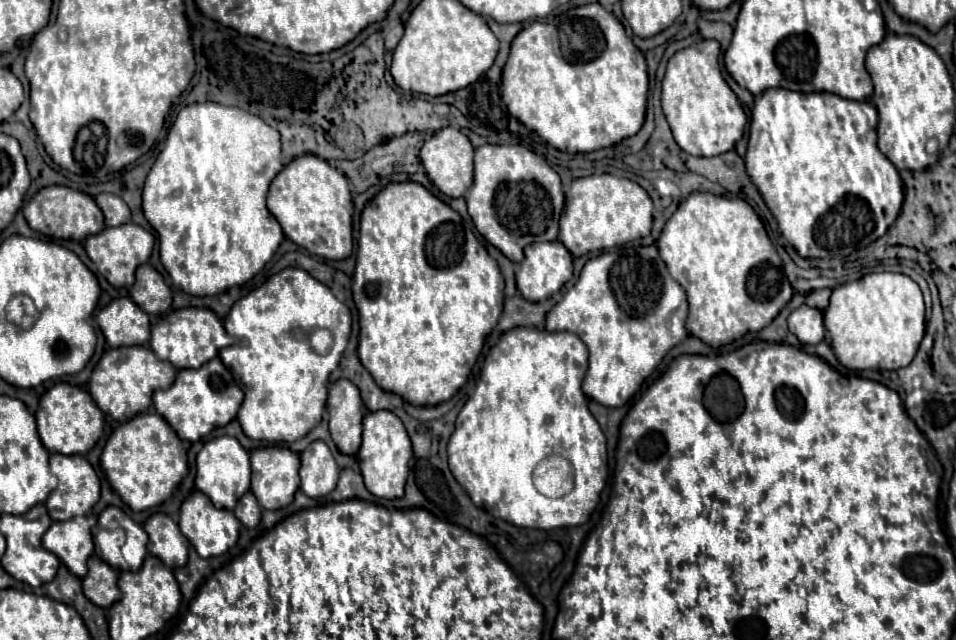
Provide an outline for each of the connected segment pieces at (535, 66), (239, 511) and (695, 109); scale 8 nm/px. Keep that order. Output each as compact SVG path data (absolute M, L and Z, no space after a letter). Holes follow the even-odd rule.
M588 3L570 9L566 15L562 14L549 23L534 21L524 27L512 41L510 57L502 71L502 99L508 111L528 129L536 131L546 143L568 153L590 153L636 135L644 123L648 89L649 77L642 51L636 49L614 13L606 11L600 3ZM574 17L586 17L592 37L588 35L588 41L584 43L584 49L580 53L576 51L574 57L564 57L559 42L558 25L563 19Z
M252 491L244 493L244 495L238 499L236 507L234 507L234 515L240 519L242 525L246 525L246 527L250 527L250 529L260 523L260 511L262 511L262 507L258 505L256 497L252 495Z
M702 39L696 45L684 47L668 59L662 81L662 109L672 135L686 153L696 157L714 157L734 149L746 125L746 115L736 93L722 79L718 55L720 43L714 39Z

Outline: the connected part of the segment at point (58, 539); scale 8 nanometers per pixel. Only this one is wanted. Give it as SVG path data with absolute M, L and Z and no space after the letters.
M72 517L68 521L54 521L42 537L42 545L56 553L60 561L76 577L86 575L86 561L94 551L92 541L94 521L90 517Z

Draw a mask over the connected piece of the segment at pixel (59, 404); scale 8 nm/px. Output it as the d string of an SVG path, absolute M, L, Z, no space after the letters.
M56 383L40 399L40 409L36 411L36 423L40 441L52 453L88 453L102 435L104 415L94 405L88 391L68 383Z

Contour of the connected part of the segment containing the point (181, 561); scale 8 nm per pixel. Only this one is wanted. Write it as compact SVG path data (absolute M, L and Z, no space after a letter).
M154 513L146 519L144 531L148 533L148 551L164 561L166 567L184 567L188 561L188 541L178 523L166 513Z

